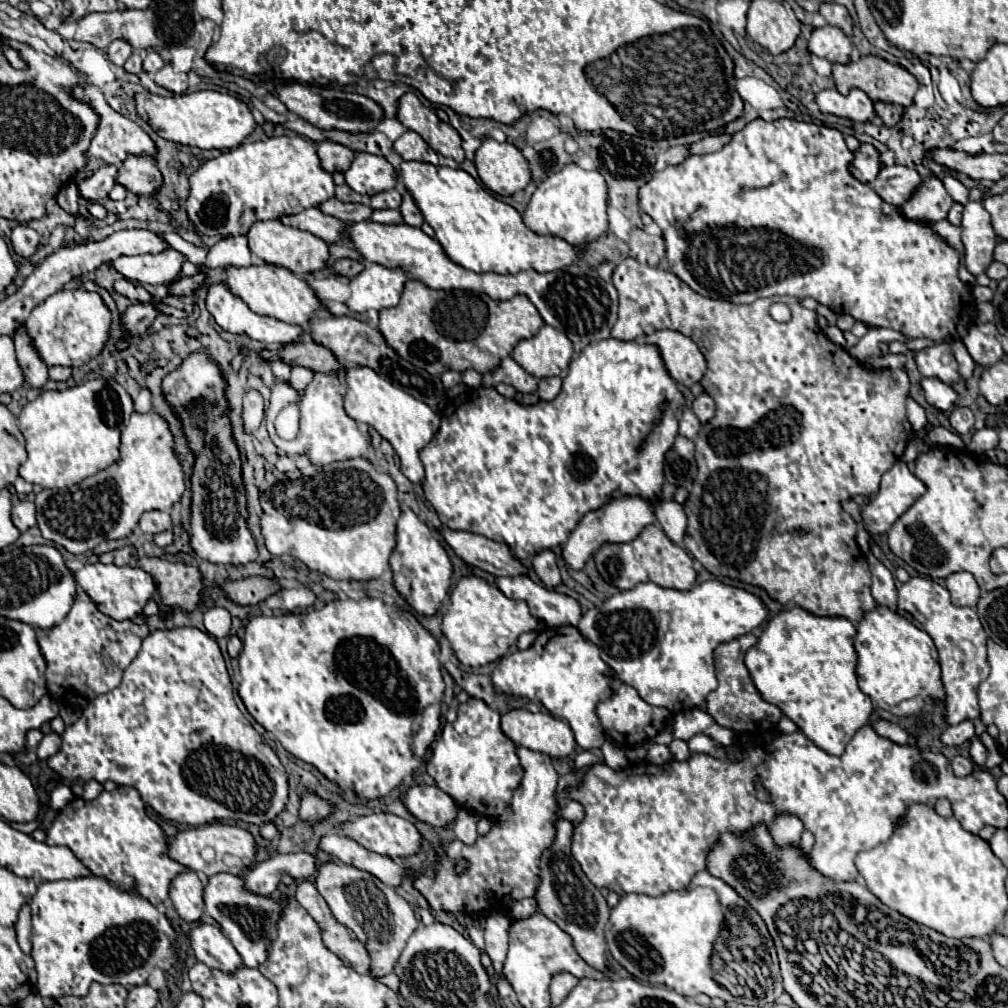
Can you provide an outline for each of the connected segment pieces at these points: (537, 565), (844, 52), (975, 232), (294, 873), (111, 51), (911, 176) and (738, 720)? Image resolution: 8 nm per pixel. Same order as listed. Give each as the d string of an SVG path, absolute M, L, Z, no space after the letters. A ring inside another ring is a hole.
M541 550L535 556L529 558L533 564L535 574L541 578L541 582L549 588L555 588L557 584L561 584L561 576L559 576L559 568L555 562L555 554L551 550Z
M823 26L823 28L813 30L807 48L811 54L815 54L819 58L825 58L829 62L847 64L853 44L839 28Z
M981 202L965 204L961 228L961 238L965 246L965 266L973 276L979 276L993 262L993 250L997 246L991 216Z
M295 852L295 854L275 854L265 862L255 864L245 872L245 884L251 892L257 894L273 894L281 884L281 876L291 876L295 880L309 880L317 872L317 858L309 852Z
M113 40L107 48L107 56L115 66L123 66L131 54L133 54L133 48L129 48L129 44L125 44L125 40Z
M883 166L873 182L873 190L889 204L903 206L915 190L921 186L921 176L917 170L911 170L907 166Z
M743 634L735 640L723 642L715 648L715 668L717 668L717 680L719 686L709 694L709 706L707 712L715 718L715 722L719 726L737 730L737 732L761 732L761 730L769 730L771 726L775 726L779 722L779 718L783 716L783 712L765 702L761 698L761 694L757 692L745 664L745 652L757 644L757 636L755 634Z

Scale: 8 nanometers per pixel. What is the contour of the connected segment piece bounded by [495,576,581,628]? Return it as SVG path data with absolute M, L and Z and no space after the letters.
M505 576L497 578L495 584L505 596L527 602L531 614L537 620L543 620L549 628L553 628L553 624L577 626L581 618L581 606L575 598L549 590L543 584L533 582L529 576Z

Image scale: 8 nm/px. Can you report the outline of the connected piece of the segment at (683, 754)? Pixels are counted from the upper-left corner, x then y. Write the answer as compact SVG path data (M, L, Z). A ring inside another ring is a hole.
M677 738L671 742L671 754L673 754L675 760L687 760L691 756L691 752L687 748L687 742L685 740L677 740Z

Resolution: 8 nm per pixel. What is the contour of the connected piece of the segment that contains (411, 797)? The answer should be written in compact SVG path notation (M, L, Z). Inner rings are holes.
M413 786L405 792L403 802L417 820L433 826L451 824L459 810L455 800L437 786Z

